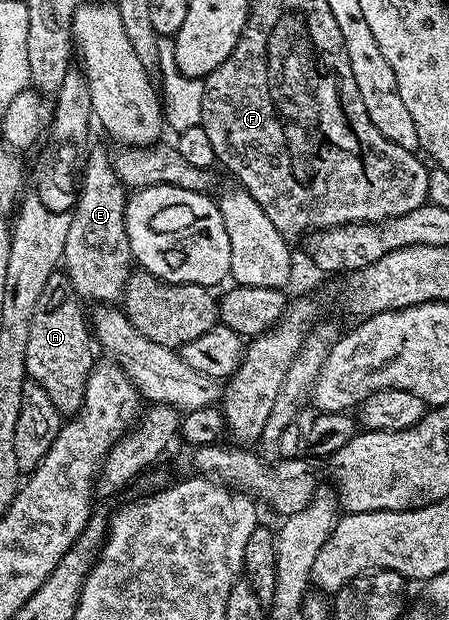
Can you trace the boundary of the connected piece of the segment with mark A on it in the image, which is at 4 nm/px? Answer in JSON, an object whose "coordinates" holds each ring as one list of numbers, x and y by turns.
{"coordinates":[[65,272,49,276,41,300,37,300,37,312,33,312,33,324,29,324,29,348,25,351,27,377,41,384,53,400,60,415,77,413,85,400,85,388,97,355,96,339,92,327,83,319,79,293,73,288,71,277]]}

